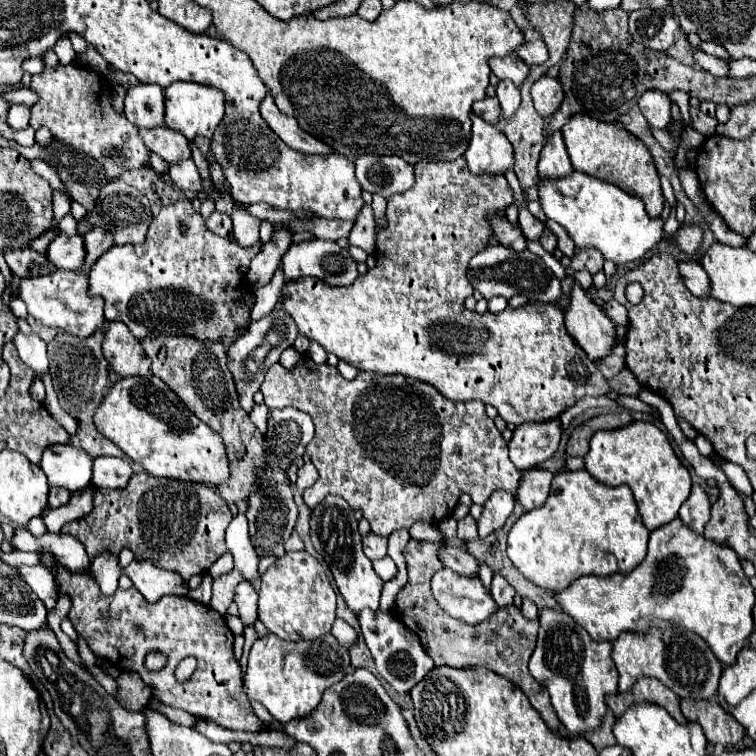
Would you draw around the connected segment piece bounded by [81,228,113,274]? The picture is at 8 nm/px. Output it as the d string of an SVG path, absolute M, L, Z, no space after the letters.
M93 228L89 230L85 236L83 236L83 242L85 242L85 250L87 250L87 256L85 256L85 262L81 266L81 272L87 274L91 270L91 266L97 262L97 258L101 254L105 254L105 250L109 250L113 246L111 242L111 236L107 234L107 230L103 228Z

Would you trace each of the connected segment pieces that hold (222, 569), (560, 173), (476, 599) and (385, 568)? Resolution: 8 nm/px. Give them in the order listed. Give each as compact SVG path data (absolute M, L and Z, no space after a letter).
M225 552L211 568L209 568L209 574L213 578L217 578L219 574L225 574L225 572L231 572L233 570L233 558L229 556L229 552Z
M555 132L551 138L545 140L537 170L539 170L539 176L545 178L545 180L565 178L565 176L569 176L573 172L573 166L571 166L569 158L567 158L567 150L563 146L561 132Z
M447 568L435 572L431 590L439 606L449 616L467 624L479 624L497 610L479 578L465 578Z
M383 558L379 562L373 562L373 568L375 568L375 572L379 574L379 578L383 582L389 582L389 580L393 580L397 576L397 566L395 566L395 562L391 558Z

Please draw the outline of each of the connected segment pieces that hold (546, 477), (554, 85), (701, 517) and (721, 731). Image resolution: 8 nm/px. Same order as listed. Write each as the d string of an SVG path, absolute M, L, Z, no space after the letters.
M541 468L529 470L521 478L519 490L515 496L525 506L525 510L533 510L537 506L543 506L543 502L549 498L551 480L553 480L553 474L547 470L541 470Z
M541 76L531 86L531 98L533 98L535 110L539 112L539 116L543 116L543 118L551 116L559 108L561 100L563 100L563 92L561 92L559 80L557 78L549 78L549 76Z
M693 486L691 496L679 510L679 518L687 528L691 528L697 534L703 534L703 528L709 522L709 512L711 512L711 504L705 490L699 486Z
M681 700L681 710L687 720L701 724L707 742L713 746L735 746L745 736L743 726L739 726L739 722L735 722L735 718L731 718L717 700Z

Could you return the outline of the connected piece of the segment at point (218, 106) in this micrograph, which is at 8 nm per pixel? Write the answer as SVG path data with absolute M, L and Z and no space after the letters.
M175 82L165 88L165 126L183 134L189 142L193 142L197 136L211 138L223 118L223 112L223 94L215 88L199 86L195 82Z

